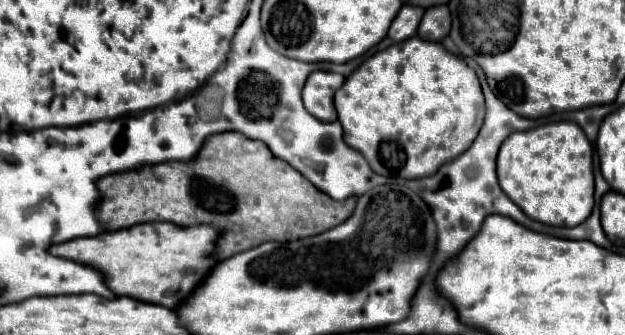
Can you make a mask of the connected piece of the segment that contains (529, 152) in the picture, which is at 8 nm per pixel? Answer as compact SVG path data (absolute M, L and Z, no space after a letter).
M557 121L531 131L513 133L499 149L497 177L501 189L531 219L575 227L583 223L593 209L593 145L573 121Z

